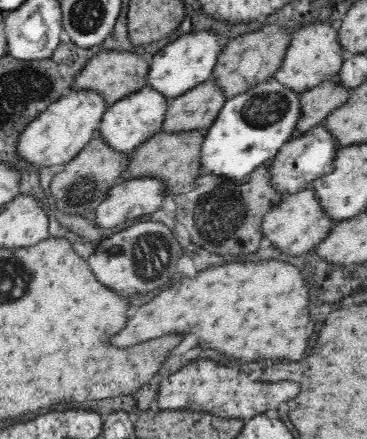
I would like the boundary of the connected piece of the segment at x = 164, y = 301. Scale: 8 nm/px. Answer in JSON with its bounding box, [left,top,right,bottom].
[112,260,310,360]

